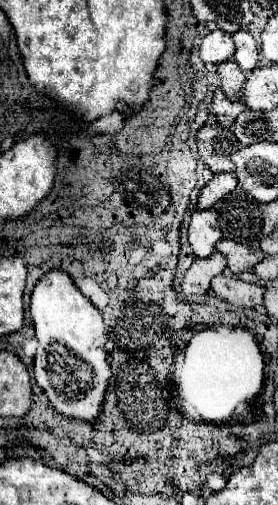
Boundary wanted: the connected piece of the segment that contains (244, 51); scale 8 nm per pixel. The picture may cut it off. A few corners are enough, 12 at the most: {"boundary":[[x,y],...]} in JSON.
{"boundary":[[246,28],[232,34],[234,62],[250,72],[258,64],[258,48]]}

